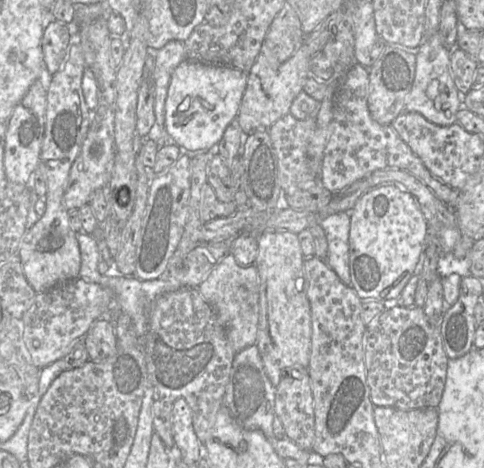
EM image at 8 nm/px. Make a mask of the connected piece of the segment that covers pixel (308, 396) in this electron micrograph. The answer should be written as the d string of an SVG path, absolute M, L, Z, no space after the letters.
M294 366L282 376L275 394L275 415L280 419L285 437L300 448L311 451L315 438L314 405L308 368Z

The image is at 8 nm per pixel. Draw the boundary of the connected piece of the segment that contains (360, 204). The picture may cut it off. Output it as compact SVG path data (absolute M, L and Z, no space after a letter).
M395 184L368 190L350 211L351 286L362 301L398 299L415 273L428 235L426 219L411 193Z

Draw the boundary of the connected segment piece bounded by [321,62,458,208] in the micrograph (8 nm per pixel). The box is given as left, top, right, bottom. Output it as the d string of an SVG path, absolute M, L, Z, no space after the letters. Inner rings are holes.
M354 62L335 85L332 99L332 133L322 160L322 185L331 193L336 193L377 170L398 168L420 179L439 200L454 208L458 191L434 177L391 125L380 125L372 119L367 103L368 76L369 68Z

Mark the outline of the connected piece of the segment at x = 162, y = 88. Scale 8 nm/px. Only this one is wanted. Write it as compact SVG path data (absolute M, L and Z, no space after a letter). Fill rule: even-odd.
M171 40L157 51L150 51L148 48L144 64L144 77L146 74L152 74L155 82L155 122L165 139L169 137L165 130L165 102L172 74L186 60L183 42Z

